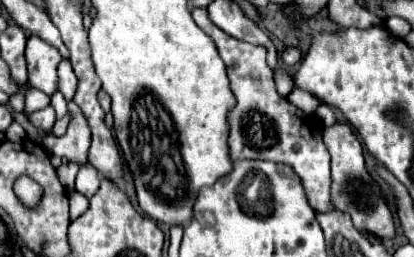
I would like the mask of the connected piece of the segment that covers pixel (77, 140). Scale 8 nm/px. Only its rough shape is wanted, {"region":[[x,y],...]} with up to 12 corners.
{"region":[[70,101],[70,125],[62,137],[48,135],[50,155],[86,163],[90,129],[80,107]]}

